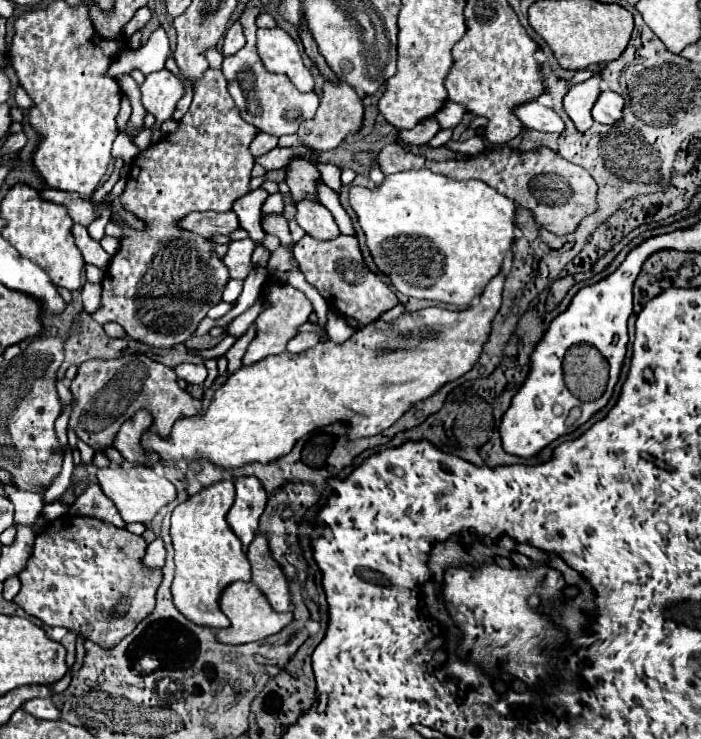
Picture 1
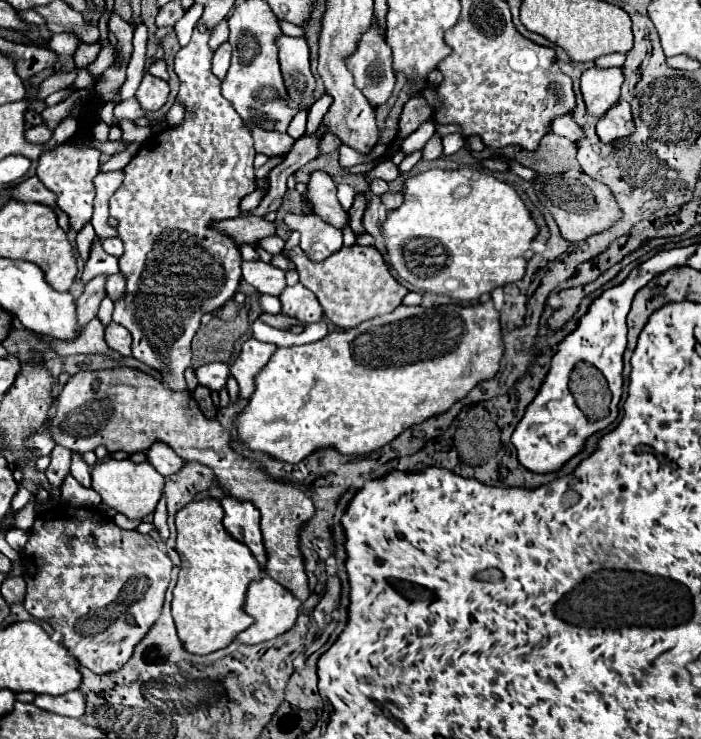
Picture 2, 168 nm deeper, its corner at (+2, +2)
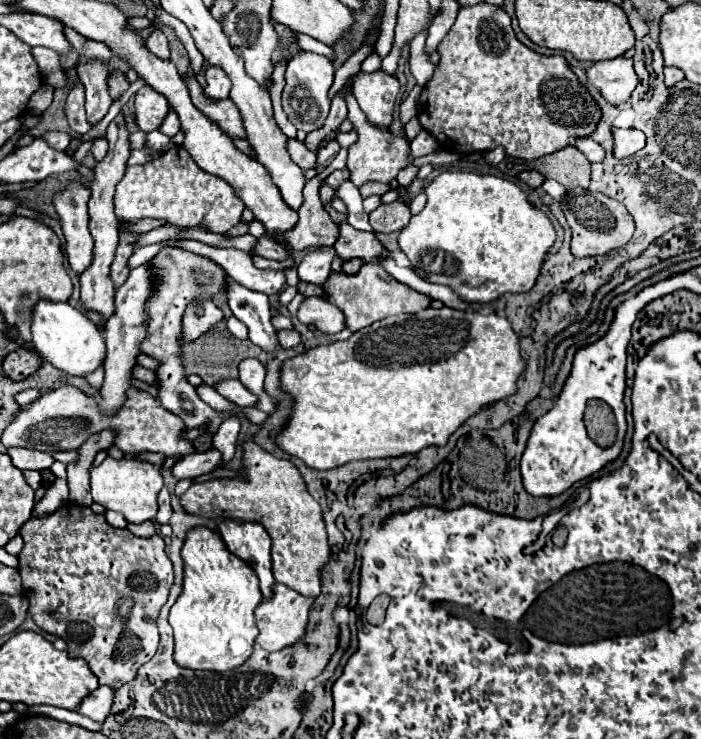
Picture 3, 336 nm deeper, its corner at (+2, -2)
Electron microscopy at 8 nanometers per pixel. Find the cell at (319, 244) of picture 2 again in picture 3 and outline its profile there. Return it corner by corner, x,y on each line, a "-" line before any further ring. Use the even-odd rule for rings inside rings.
319,248
313,254
307,254
297,268
297,274
303,282
323,286
331,274
331,260
335,258
335,248

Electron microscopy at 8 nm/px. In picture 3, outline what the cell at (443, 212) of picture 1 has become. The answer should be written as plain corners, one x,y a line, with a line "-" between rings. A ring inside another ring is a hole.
447,170
429,182
425,194
427,206
417,216
411,216
409,226
397,238
417,274
429,282
453,288
467,302
491,302
507,292
529,292
535,286
545,254
557,234
549,216
533,206
517,184
497,176

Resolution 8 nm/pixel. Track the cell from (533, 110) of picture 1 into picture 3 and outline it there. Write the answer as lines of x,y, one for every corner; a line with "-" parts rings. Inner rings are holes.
589,136
589,138
581,138
581,140
577,140
575,148
579,148
591,162
603,162
603,158
605,158
605,150
603,150
603,146
599,146
597,142
593,142
591,136

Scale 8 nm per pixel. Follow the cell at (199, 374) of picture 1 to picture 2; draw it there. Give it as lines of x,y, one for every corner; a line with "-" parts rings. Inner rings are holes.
223,362
215,364
205,364
203,368
195,368
195,376
201,386
207,386
211,390
221,390
227,384
229,378
229,368

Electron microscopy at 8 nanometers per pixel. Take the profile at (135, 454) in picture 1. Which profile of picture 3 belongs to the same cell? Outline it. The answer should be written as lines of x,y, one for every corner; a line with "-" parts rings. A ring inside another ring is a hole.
215,448
203,452
203,454
187,454
185,458
181,458
175,466
173,466
173,476
177,480
183,478
197,478
201,474
209,474
215,468
221,466
223,454

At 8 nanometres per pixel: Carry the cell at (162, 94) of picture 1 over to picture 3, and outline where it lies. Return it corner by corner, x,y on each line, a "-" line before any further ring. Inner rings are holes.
143,86
137,94
135,94
135,122
139,126
139,130
143,132
153,132
161,126
161,122
165,120
169,112
167,100
163,96
159,96
159,92

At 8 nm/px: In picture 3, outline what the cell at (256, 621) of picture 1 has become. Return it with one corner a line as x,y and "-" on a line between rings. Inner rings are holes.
275,584
273,596
269,600
263,600
255,610
255,620
257,620
257,628
259,628
259,636
257,636
255,644
267,652
277,652
277,650
283,650
287,646
293,646
295,642
299,642
305,636
311,604
313,604
313,598
305,598
283,584

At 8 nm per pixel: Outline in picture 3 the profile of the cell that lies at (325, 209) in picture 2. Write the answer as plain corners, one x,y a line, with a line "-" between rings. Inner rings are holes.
347,222
339,224
341,236
335,242
335,252
341,260
361,258
365,262
379,262
385,254
385,246
371,232
361,232
349,226

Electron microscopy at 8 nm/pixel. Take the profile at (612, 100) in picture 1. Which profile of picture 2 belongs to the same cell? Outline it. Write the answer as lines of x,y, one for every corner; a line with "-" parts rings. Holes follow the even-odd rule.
619,100
597,122
597,136
603,142
613,142
617,138
629,136
633,130
635,130
635,124
631,116
631,106
625,100

